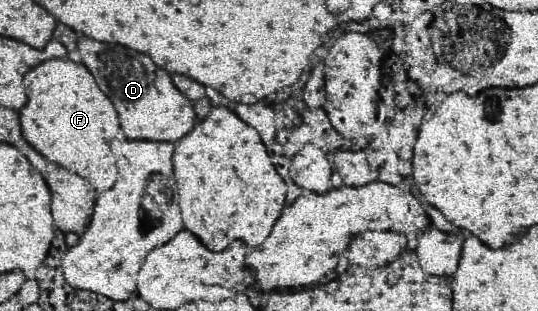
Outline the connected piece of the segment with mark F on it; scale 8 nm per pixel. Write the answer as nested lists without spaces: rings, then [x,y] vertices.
[[[73,57],[51,59],[29,69],[23,85],[29,97],[19,113],[23,137],[49,161],[83,177],[97,193],[111,189],[117,179],[117,167],[109,141],[121,131],[121,125],[117,111],[99,91],[89,69]]]

